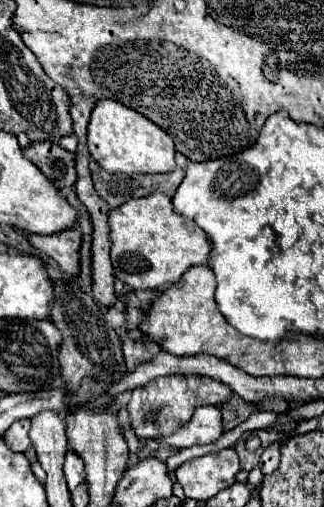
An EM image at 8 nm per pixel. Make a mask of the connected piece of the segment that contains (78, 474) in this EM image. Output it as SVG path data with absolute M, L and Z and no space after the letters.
M68 450L68 452L66 452L64 474L66 474L66 482L68 482L68 488L70 488L70 490L74 490L78 484L82 484L82 482L86 480L84 462L82 462L82 458L80 458L74 450Z

